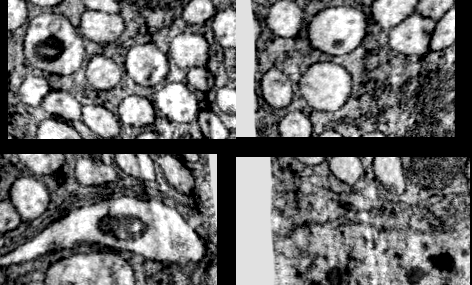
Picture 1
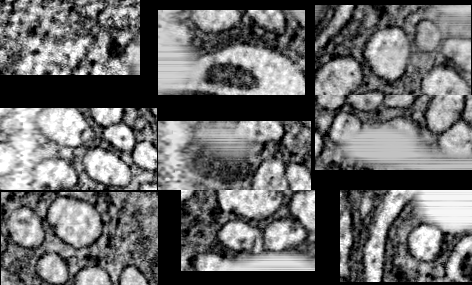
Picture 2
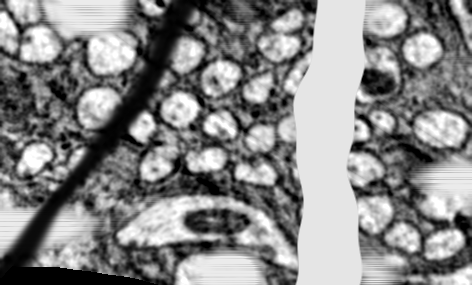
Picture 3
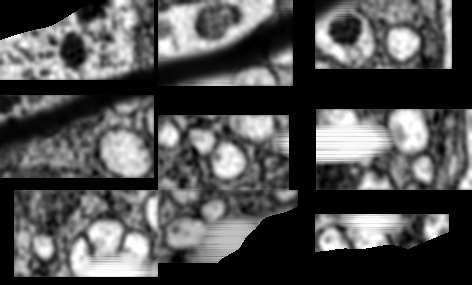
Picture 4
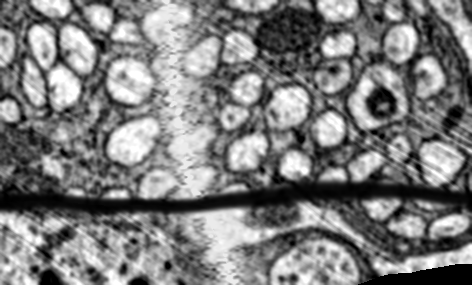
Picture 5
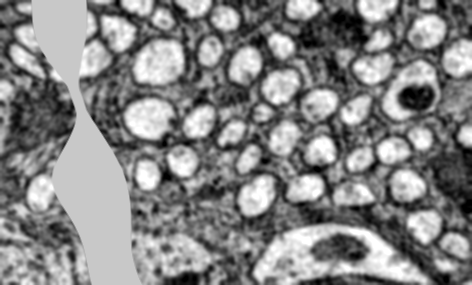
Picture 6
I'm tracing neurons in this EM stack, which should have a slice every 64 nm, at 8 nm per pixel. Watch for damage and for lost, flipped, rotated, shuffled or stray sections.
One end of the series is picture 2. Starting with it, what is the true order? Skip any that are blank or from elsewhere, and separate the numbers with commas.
2, 5, 4, 1, 3, 6

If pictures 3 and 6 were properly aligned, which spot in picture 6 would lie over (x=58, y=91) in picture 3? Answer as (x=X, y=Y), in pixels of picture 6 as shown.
(x=98, y=105)

